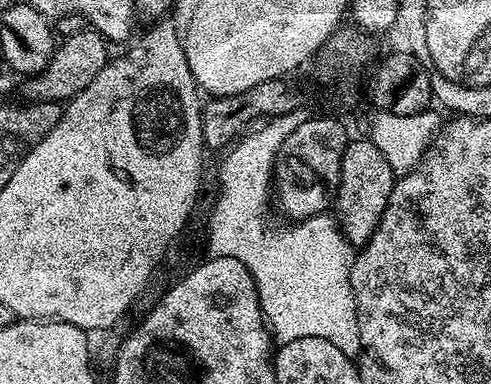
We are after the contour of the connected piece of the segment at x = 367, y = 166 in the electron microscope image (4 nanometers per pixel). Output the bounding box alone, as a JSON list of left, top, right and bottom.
[334,137,394,248]

